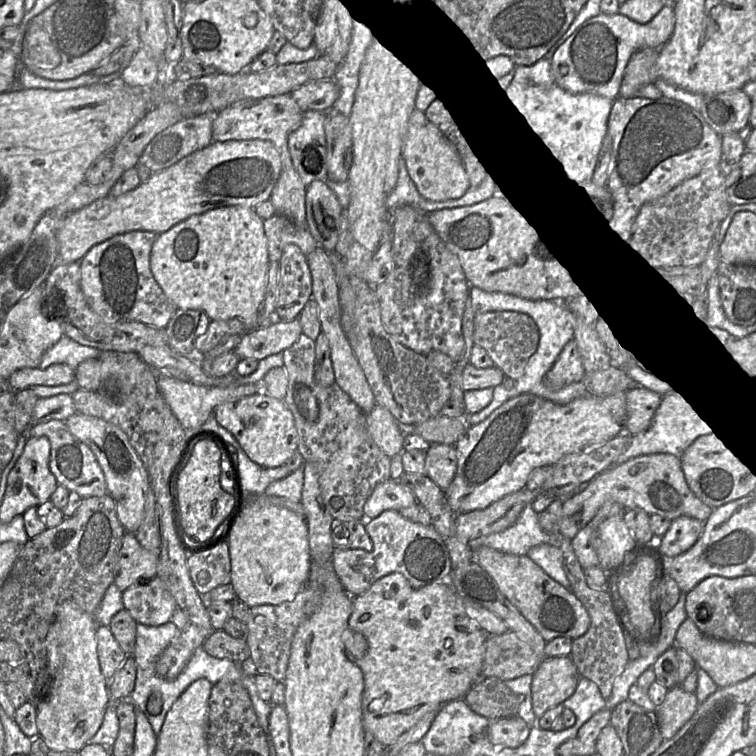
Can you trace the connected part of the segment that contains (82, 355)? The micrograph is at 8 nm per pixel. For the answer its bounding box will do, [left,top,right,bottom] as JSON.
[39,335,101,370]

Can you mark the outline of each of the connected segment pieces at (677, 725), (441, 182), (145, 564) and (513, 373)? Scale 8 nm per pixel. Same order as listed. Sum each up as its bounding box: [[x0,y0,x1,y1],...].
[[656,685,699,740],[403,108,470,201],[114,532,159,592],[474,311,539,380]]

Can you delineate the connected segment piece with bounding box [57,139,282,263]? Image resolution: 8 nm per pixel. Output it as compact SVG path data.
M268 140L212 142L119 197L107 195L71 212L57 233L58 263L80 262L94 246L131 231L161 234L189 217L209 210L241 206L254 209L270 200L281 175L280 152Z

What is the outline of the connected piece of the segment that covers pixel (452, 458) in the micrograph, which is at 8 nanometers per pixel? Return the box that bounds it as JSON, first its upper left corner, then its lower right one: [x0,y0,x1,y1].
[425,443,457,491]

